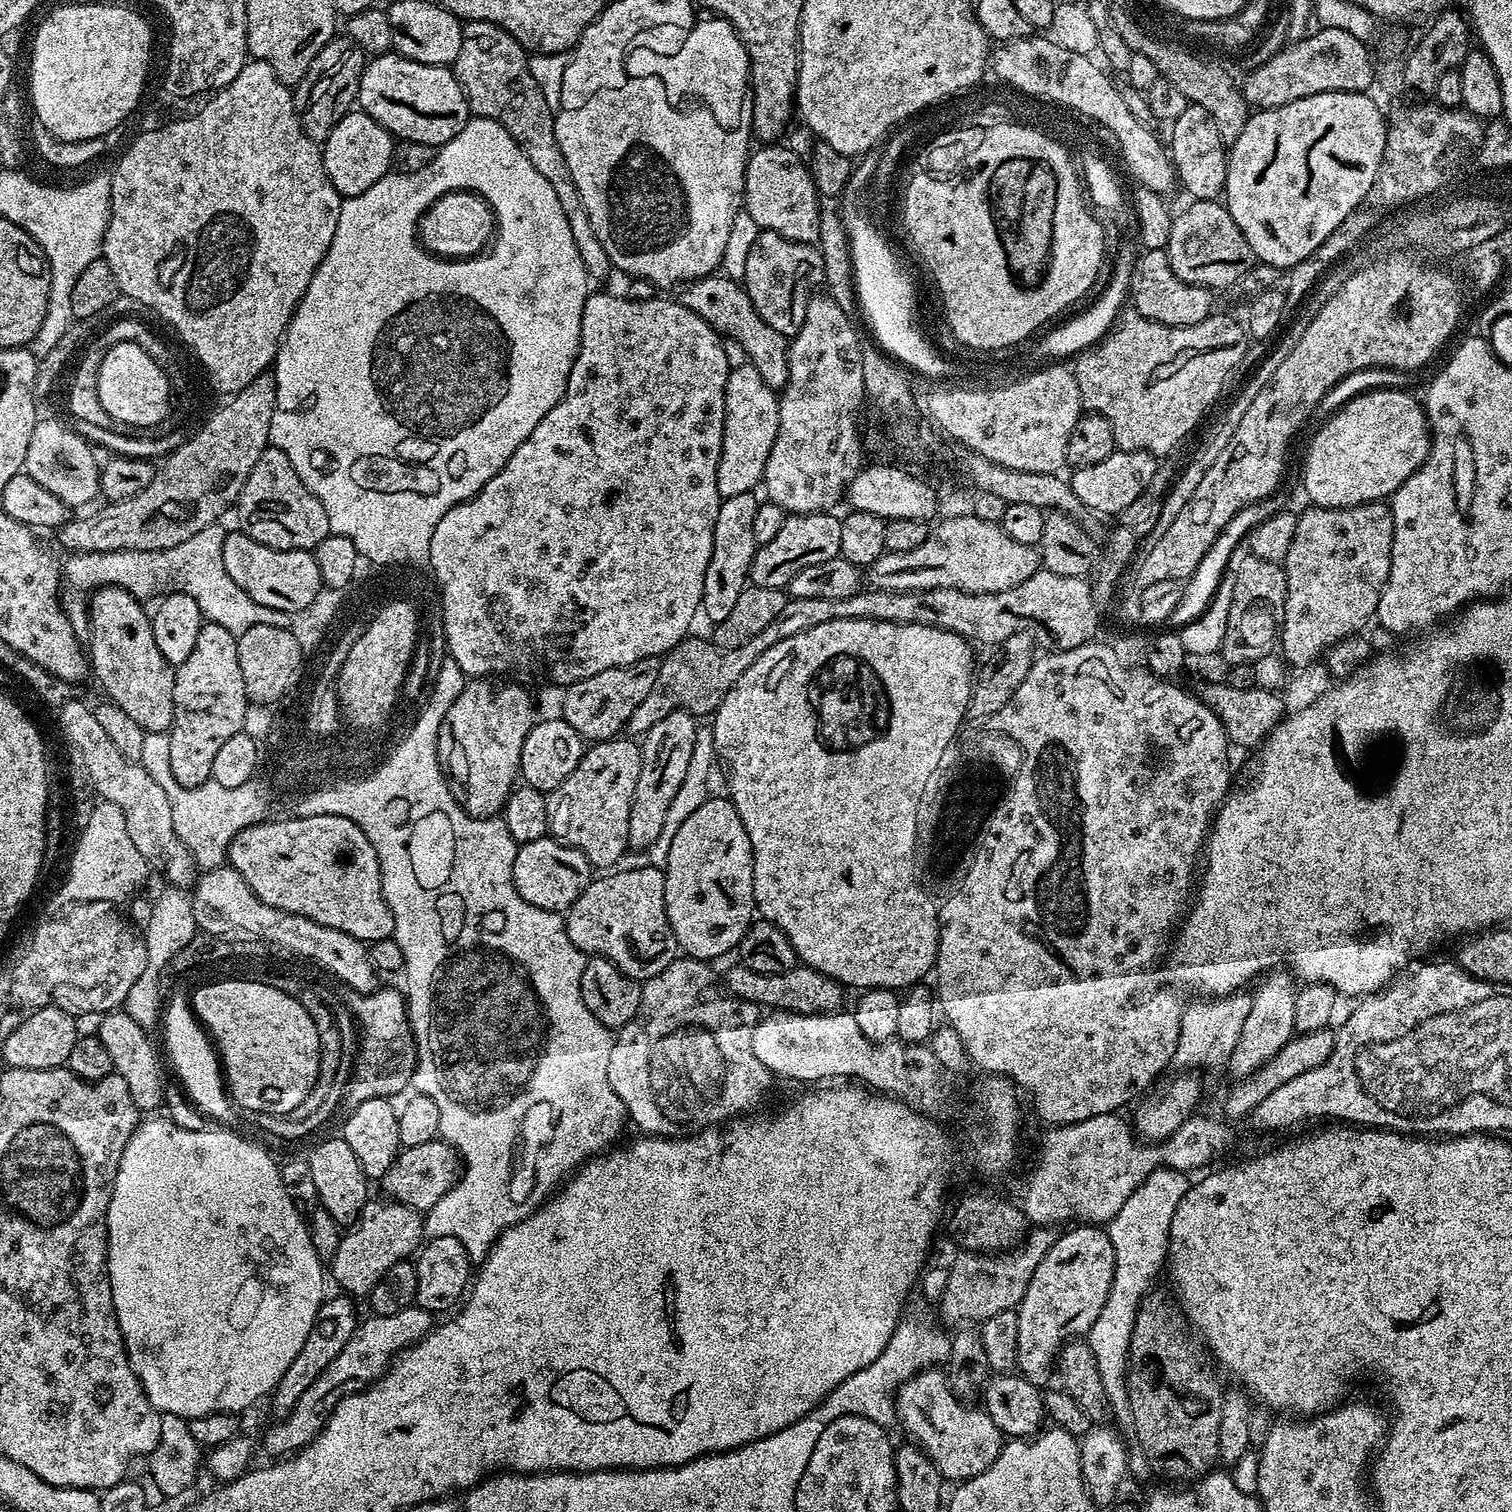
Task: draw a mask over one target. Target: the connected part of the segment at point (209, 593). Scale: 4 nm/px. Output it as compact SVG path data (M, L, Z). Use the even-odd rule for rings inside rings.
M217 522L206 526L181 545L157 552L82 552L69 555L69 560L65 559L62 564L60 605L70 626L74 626L74 634L83 637L86 632L86 594L109 586L121 588L141 602L148 602L151 596L185 592L197 602L205 621L224 626L237 638L250 630L250 626L289 627L290 616L276 616L274 609L268 612L270 606L254 602L254 598L250 598L250 594L246 594L246 590L242 590L230 574L226 574L226 562L222 562L226 528L222 525Z

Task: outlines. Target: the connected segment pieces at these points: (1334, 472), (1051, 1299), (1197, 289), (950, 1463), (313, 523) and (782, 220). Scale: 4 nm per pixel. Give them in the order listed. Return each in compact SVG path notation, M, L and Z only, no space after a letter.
M1384 388L1381 392L1364 392L1361 396L1356 396L1345 408L1340 408L1320 429L1316 432L1316 437L1308 444L1308 453L1304 456L1304 492L1309 496L1311 503L1317 508L1349 508L1359 504L1375 504L1391 497L1393 492L1410 478L1424 465L1428 458L1428 450L1432 446L1432 437L1428 431L1428 418L1424 415L1424 410L1419 399L1416 400L1408 392L1395 392L1392 388Z
M1088 1222L1069 1228L1072 1228L1069 1232L1061 1231L1054 1246L1046 1250L1046 1258L1038 1262L1038 1270L1034 1270L1034 1278L1030 1278L1030 1286L1026 1286L1026 1294L1019 1308L1015 1309L1018 1318L1018 1358L1015 1371L1025 1376L1031 1384L1044 1386L1051 1376L1053 1379L1060 1349L1077 1338L1087 1337L1090 1326L1094 1326L1098 1314L1102 1314L1102 1306L1106 1306L1108 1291L1114 1282L1114 1250L1107 1231Z
M1149 248L1141 251L1133 266L1132 282L1130 289L1131 307L1140 316L1165 324L1171 328L1185 328L1202 322L1213 315L1212 308L1213 289L1202 285L1187 284L1178 278L1171 269L1167 251L1163 248Z
M925 1370L912 1376L896 1394L896 1419L908 1431L907 1439L928 1455L945 1481L963 1482L982 1474L1004 1448L1004 1433L990 1422L987 1412L960 1400L951 1392L947 1375Z
M267 447L264 453L254 463L254 468L246 478L242 486L241 494L236 499L234 513L240 519L239 531L244 532L254 542L262 546L270 546L274 550L302 550L303 552L314 550L322 538L330 535L330 518L326 518L326 510L322 510L322 502L308 489L298 478L298 470L290 466L290 458L282 454L282 450Z
M772 142L767 146L753 151L748 158L748 165L744 171L744 203L743 211L754 218L754 222L761 230L777 232L782 238L790 238L794 242L815 245L819 238L819 216L821 195L816 190L816 181L812 179L809 165L794 150L784 147L783 143Z

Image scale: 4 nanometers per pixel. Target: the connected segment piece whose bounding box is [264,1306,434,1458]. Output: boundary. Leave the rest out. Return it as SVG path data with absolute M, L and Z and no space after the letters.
M415 1306L398 1310L398 1314L385 1316L372 1314L369 1317L365 1324L363 1321L357 1327L350 1342L346 1342L342 1354L338 1354L338 1358L334 1358L334 1362L330 1362L330 1366L322 1370L314 1386L310 1386L310 1390L306 1390L306 1394L298 1398L294 1410L290 1410L287 1416L277 1419L275 1421L277 1424L265 1434L264 1448L272 1458L291 1457L305 1448L310 1441L315 1440L340 1402L375 1384L405 1348L417 1344L434 1327L433 1313Z

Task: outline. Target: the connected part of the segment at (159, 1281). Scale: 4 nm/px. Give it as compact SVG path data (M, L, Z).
M163 1118L163 1120L145 1119L136 1127L135 1134L130 1138L130 1142L122 1154L122 1162L118 1166L118 1178L114 1182L114 1190L112 1191L110 1206L108 1207L108 1281L112 1287L114 1310L118 1318L120 1333L124 1339L124 1349L128 1355L128 1361L134 1370L134 1374L140 1379L140 1385L144 1387L146 1398L155 1406L157 1412L166 1415L176 1414L184 1421L202 1418L206 1414L218 1414L219 1412L243 1413L243 1408L248 1408L251 1404L258 1403L264 1395L265 1399L265 1397L275 1389L277 1382L282 1378L282 1374L286 1374L290 1362L294 1362L294 1358L298 1358L298 1354L302 1350L302 1346L308 1340L310 1330L314 1326L318 1310L326 1299L326 1293L324 1293L326 1268L314 1250L314 1242L310 1242L308 1221L305 1213L303 1211L300 1213L299 1210L296 1209L296 1204L292 1201L292 1196L293 1193L283 1184L281 1165L278 1166L272 1161L271 1154L268 1153L266 1149L259 1148L258 1145L251 1144L250 1141L243 1140L240 1136L235 1136L232 1132L214 1132L214 1130L195 1132L194 1130L184 1130L180 1129L176 1124L173 1124L168 1118Z

